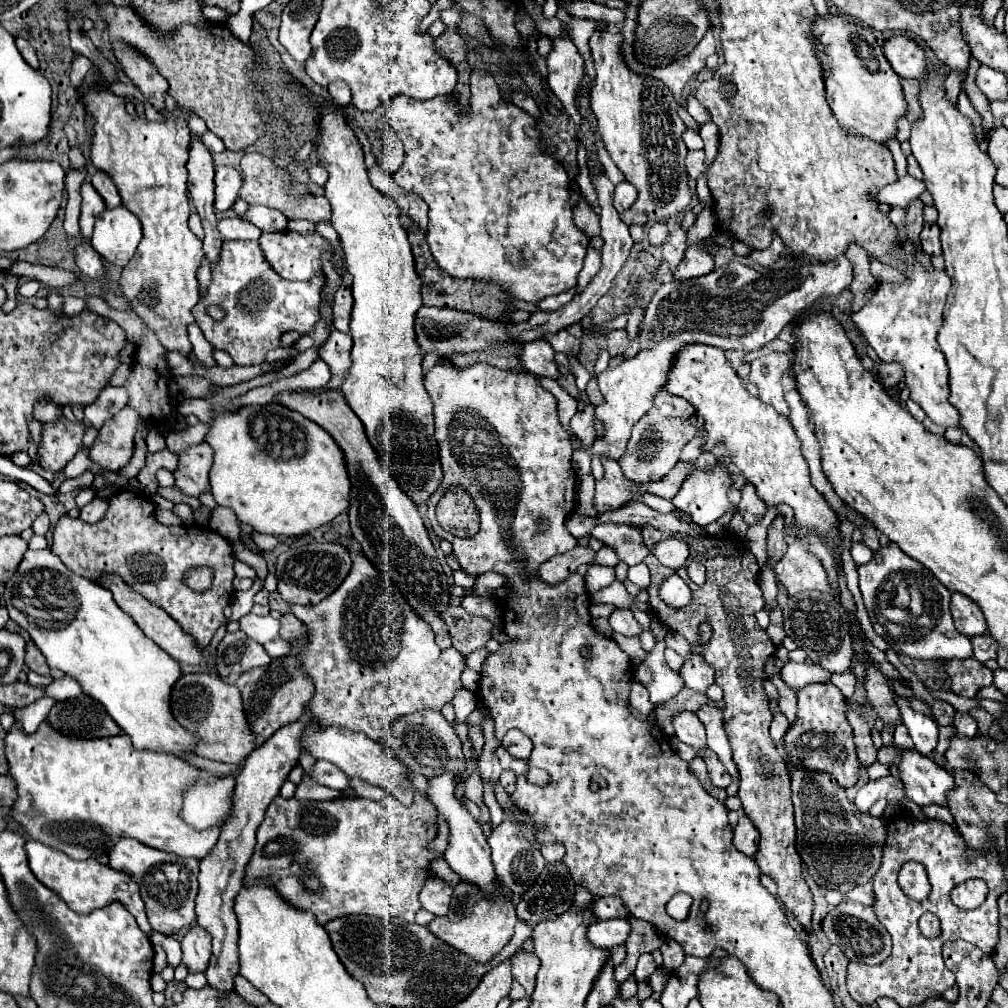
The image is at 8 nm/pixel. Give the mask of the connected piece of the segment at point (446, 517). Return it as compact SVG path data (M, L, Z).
M451 484L437 504L437 520L441 528L453 536L473 536L479 532L479 512L465 488Z

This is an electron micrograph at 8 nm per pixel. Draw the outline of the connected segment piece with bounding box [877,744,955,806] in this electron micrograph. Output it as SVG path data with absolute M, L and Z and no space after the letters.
M889 744L889 746L881 746L879 748L879 754L877 754L877 762L885 764L885 766L891 766L895 764L899 768L899 774L901 774L901 780L905 784L905 796L909 800L913 800L917 806L929 806L931 802L939 804L939 806L945 806L945 792L949 792L949 788L953 788L955 780L953 776L941 768L935 760L931 760L929 756L923 756L919 754L917 750L907 750L907 748L899 748L895 744Z

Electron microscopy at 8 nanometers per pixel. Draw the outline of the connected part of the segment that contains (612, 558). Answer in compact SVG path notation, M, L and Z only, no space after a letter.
M603 546L603 548L597 552L595 560L593 560L593 563L601 566L615 566L617 562L619 562L619 558L617 558L615 550L611 550L609 546Z

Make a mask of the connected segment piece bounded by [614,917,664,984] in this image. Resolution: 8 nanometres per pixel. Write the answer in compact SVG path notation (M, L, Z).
M631 917L629 922L631 922L631 932L625 942L627 957L614 968L615 979L621 984L634 972L639 956L659 949L664 941L648 922L635 917Z

